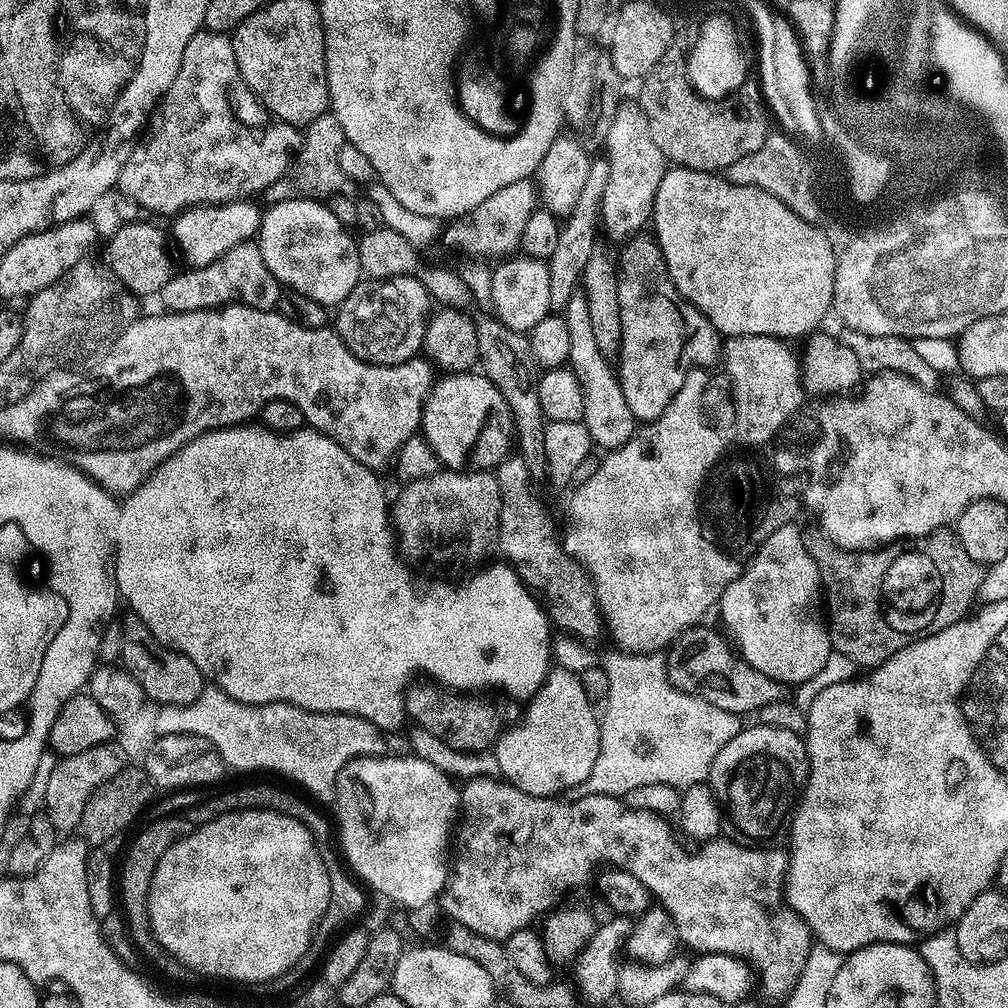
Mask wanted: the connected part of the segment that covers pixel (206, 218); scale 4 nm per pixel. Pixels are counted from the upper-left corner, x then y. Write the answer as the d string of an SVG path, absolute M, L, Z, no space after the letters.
M251 199L231 200L228 204L202 204L199 208L187 209L171 221L170 236L180 247L187 263L193 268L201 268L214 258L222 258L226 250L231 250L242 242L253 239L260 230L261 209L252 205Z

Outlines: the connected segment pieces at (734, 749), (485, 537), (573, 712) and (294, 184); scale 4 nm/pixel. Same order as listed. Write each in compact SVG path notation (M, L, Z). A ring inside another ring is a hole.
M757 723L755 727L741 727L738 735L730 738L730 742L722 746L722 750L718 750L718 758L714 758L708 780L727 823L736 827L737 837L748 842L772 842L780 831L785 831L800 799L800 793L804 790L804 784L808 781L808 746L790 730L778 730L761 723Z
M438 470L437 472L435 472L435 474L433 474L433 476L427 476L426 478L418 478L417 480L407 481L407 483L405 483L403 485L403 487L404 487L404 489L402 489L401 492L397 494L396 500L395 500L395 496L394 496L394 503L391 505L391 508L390 508L390 523L393 527L393 529L395 529L395 531L398 533L399 555L401 557L403 557L403 559L405 561L407 561L407 563L409 565L412 565L412 564L441 564L441 566L444 567L446 571L452 572L455 570L455 568L462 567L463 564L476 564L476 563L478 563L479 560L482 559L483 556L486 555L487 552L491 550L491 548L493 551L494 545L497 543L498 537L500 535L500 491L498 490L498 482L496 481L495 475L493 475L493 473L491 471L486 471L486 472L469 472L469 471L467 471L467 472L453 472L451 470Z
M553 667L544 684L527 701L524 717L517 728L505 727L496 739L494 751L500 776L531 796L559 797L571 793L590 778L598 758L600 721L579 675Z
M331 114L314 118L314 122L303 133L300 148L296 151L291 166L284 171L282 178L274 181L262 194L265 205L291 200L331 201L331 196L338 195L346 187L344 171L340 165L342 153L345 151L343 148L346 148L346 141L342 126L338 126L338 118Z

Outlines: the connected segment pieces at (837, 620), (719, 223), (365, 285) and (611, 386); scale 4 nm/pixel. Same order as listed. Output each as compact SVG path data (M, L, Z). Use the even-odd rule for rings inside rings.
M941 530L938 532L931 532L929 538L932 540L932 554L936 556L936 564L940 566L940 592L936 596L942 596L942 600L932 600L930 610L926 616L922 618L910 618L912 622L904 622L904 624L912 624L912 628L908 630L900 630L900 628L888 628L886 616L882 616L880 610L880 602L878 602L878 618L870 616L872 610L868 612L866 606L866 614L864 614L864 594L866 598L876 598L880 592L880 576L882 576L882 556L884 556L884 546L875 550L861 550L859 552L847 552L845 548L839 548L836 544L829 542L827 536L823 534L816 534L813 540L807 541L810 554L814 558L814 562L820 571L820 583L822 585L823 595L826 597L826 623L828 625L828 636L832 640L832 650L838 651L841 654L846 654L847 657L852 658L856 665L861 669L871 670L877 664L886 662L894 654L898 654L898 650L902 650L907 644L914 641L912 634L916 634L918 630L946 630L950 626L954 626L958 621L965 619L969 615L970 609L968 607L972 604L972 599L977 599L980 591L980 577L982 575L981 565L974 562L974 558L970 558L970 554L966 554L966 550L962 550L962 546L958 542L955 531Z
M679 166L667 169L662 178L662 186L658 186L658 194L654 198L651 223L656 224L654 239L662 250L662 258L666 258L666 270L678 286L678 290L703 314L716 328L716 331L725 337L730 336L774 336L777 338L789 338L788 336L807 337L817 331L820 324L832 312L832 295L834 294L834 270L836 269L836 257L838 252L830 246L824 235L809 220L798 218L794 210L790 210L774 194L766 190L758 190L754 186L734 186L725 180L723 175L710 172L699 172Z
M364 278L334 312L334 330L360 360L368 364L407 364L423 349L424 325L430 319L429 294L419 278Z
M577 294L570 298L570 302L562 315L570 333L570 358L567 367L571 368L574 378L578 378L578 386L582 386L582 399L586 402L583 424L590 434L593 445L600 450L621 448L633 434L638 421L636 415L626 406L626 394L622 394L620 378L615 367L610 365L609 357L598 350L598 341L594 335L594 325L590 322L590 310L586 307L586 298Z

